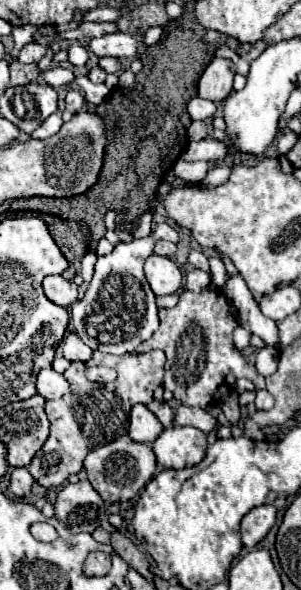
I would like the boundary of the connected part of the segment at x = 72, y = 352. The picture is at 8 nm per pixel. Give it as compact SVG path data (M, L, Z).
M70 333L64 337L64 341L60 343L62 351L64 351L64 357L68 361L90 361L92 359L92 349L76 335L76 333Z

